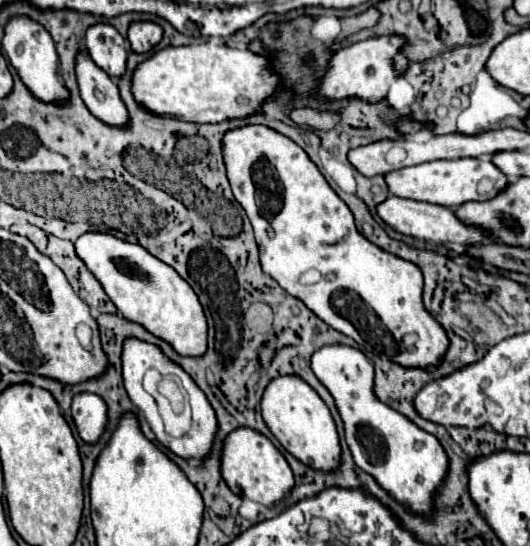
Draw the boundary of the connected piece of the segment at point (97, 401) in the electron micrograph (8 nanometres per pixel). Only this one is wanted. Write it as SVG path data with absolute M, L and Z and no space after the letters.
M80 392L72 400L72 418L80 438L94 444L106 426L106 402L98 394Z

